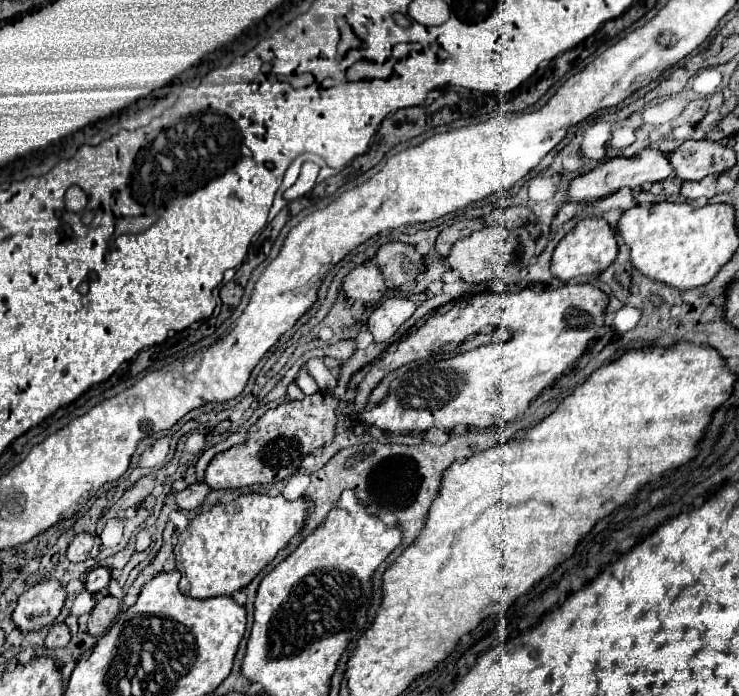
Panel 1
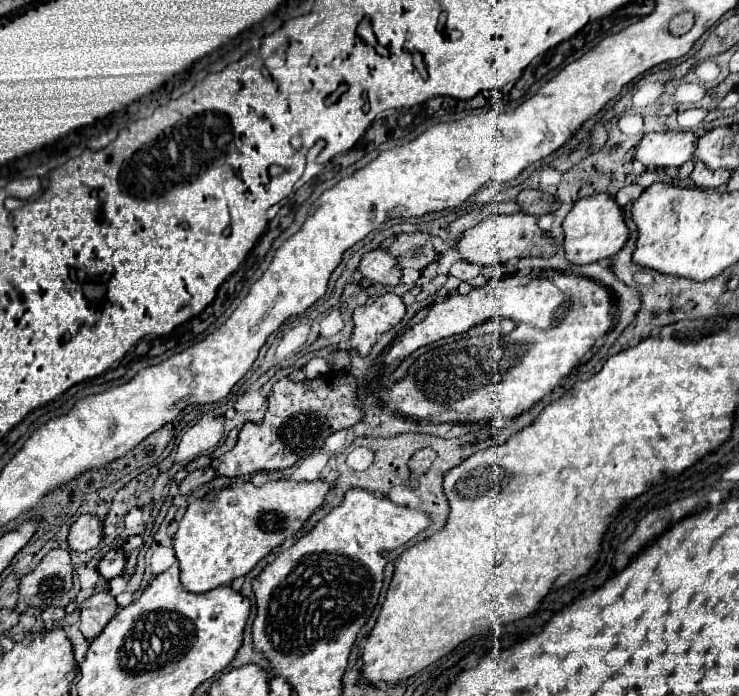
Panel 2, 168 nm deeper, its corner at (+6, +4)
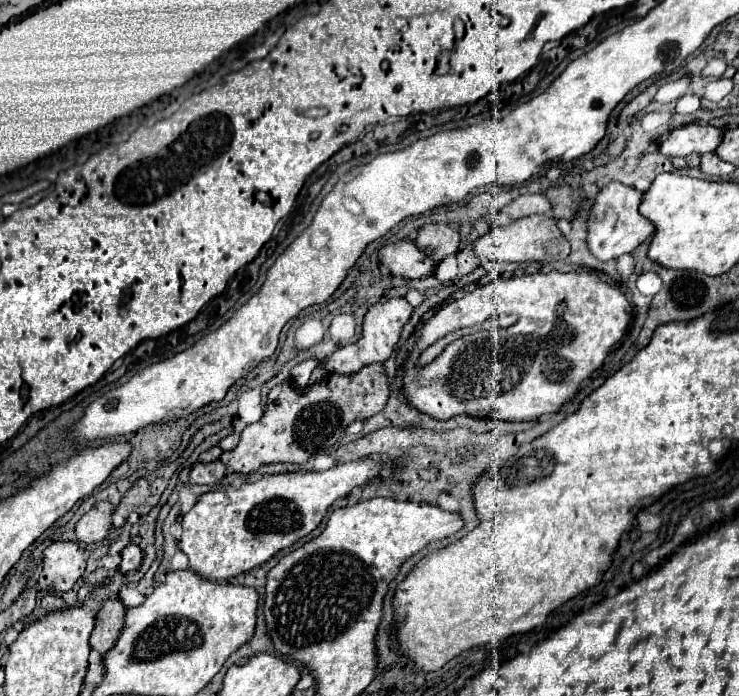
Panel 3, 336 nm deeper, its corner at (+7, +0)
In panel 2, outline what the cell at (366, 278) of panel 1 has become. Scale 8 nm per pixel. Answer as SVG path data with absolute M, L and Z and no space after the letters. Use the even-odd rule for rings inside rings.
M377 248L363 256L359 270L363 272L363 286L369 284L399 284L401 282L401 268L397 266L397 258L389 254L385 248Z

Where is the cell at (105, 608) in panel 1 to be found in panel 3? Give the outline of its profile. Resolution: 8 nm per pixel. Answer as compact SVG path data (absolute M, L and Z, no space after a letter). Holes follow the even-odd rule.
M104 600L96 612L96 626L90 636L90 646L104 654L112 648L124 622L126 608L120 600Z

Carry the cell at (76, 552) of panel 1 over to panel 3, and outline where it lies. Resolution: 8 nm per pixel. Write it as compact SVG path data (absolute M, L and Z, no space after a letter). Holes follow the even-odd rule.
M98 502L90 512L86 512L76 524L76 540L80 544L94 544L108 536L112 524L112 506L108 502Z

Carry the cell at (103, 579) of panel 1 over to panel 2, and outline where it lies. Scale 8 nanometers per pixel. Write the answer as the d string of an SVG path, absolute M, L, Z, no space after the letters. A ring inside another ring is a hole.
M115 548L115 550L109 550L101 562L99 562L99 572L105 580L111 580L115 576L121 576L121 572L125 570L125 552L121 548Z

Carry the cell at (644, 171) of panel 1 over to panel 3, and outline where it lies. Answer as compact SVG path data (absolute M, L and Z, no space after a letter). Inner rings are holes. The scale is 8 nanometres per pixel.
M688 124L674 128L666 138L658 142L660 154L668 158L684 158L688 154L706 154L714 152L716 146L722 140L722 130L714 126L698 126L698 124Z

